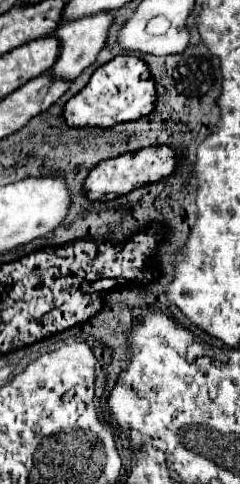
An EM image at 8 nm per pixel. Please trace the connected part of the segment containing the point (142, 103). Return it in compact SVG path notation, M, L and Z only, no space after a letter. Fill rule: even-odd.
M132 55L114 57L112 61L98 67L86 87L66 101L62 109L62 121L68 127L100 127L96 123L106 123L104 127L114 127L124 121L136 121L154 109L154 81L150 81L148 67L142 59Z

